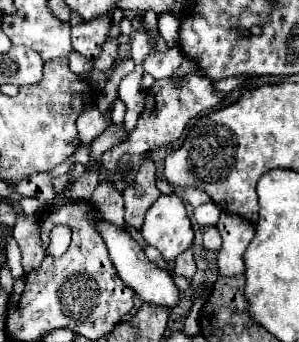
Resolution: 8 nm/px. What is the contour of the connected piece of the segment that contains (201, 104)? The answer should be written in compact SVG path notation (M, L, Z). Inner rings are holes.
M197 71L195 74L188 74L185 80L179 82L179 84L171 82L171 78L157 80L153 84L153 88L147 92L143 112L139 116L137 128L133 130L131 138L127 142L121 142L107 150L102 155L102 164L107 165L107 179L110 180L110 177L119 171L119 163L123 155L141 156L141 154L145 154L149 150L171 146L173 142L177 142L183 136L183 130L185 130L185 126L189 124L191 118L195 118L195 116L199 116L203 112L215 110L223 100L225 100L225 94L217 92L213 88L213 80L205 78L205 74L201 74L201 71ZM175 86L193 86L193 88L177 90Z

